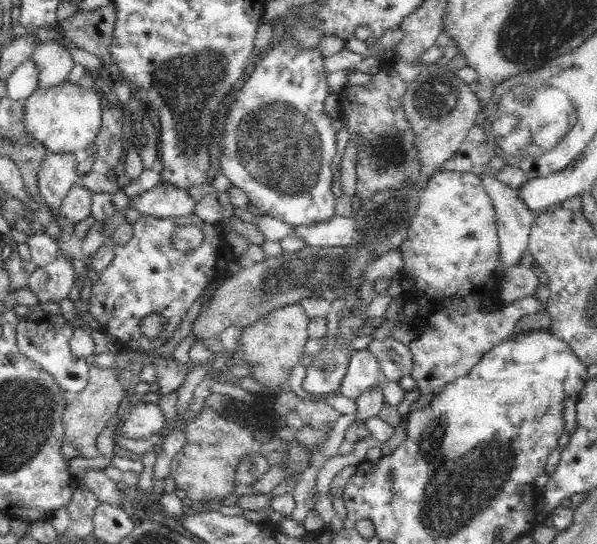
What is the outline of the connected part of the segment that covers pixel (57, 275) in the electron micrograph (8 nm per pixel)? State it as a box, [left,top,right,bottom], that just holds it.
[28,252,75,302]

